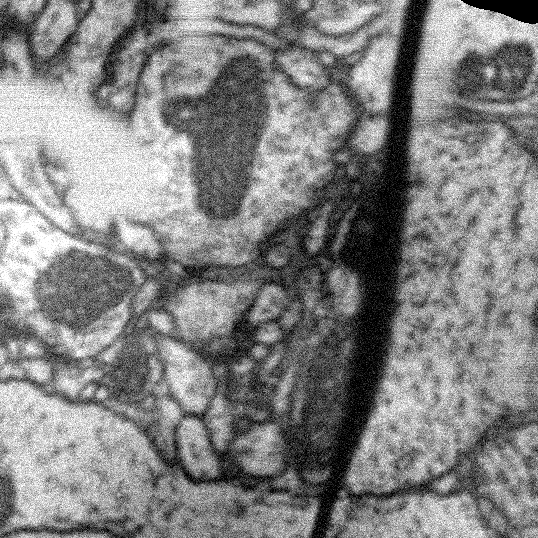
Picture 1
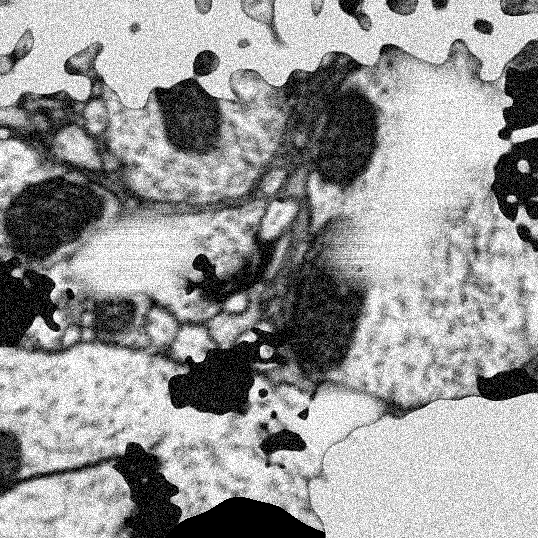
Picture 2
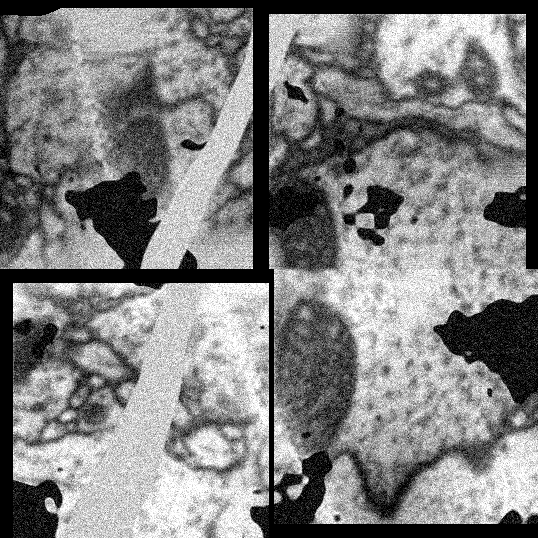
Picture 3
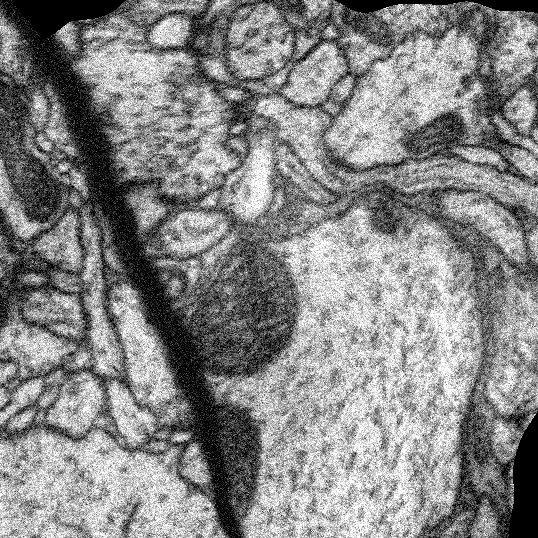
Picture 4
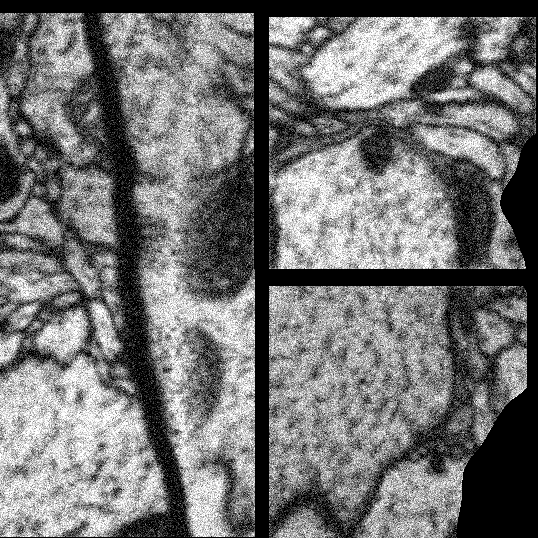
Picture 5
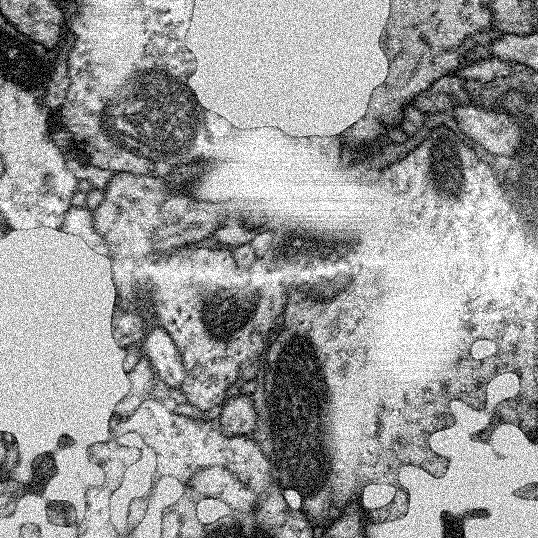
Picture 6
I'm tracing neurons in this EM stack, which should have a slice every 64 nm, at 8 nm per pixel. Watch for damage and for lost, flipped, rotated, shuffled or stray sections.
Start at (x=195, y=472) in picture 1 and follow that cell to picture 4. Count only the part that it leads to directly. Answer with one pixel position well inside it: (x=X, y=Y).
(x=137, y=424)

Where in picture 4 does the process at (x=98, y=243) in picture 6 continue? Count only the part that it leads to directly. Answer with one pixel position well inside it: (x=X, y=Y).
(x=61, y=245)

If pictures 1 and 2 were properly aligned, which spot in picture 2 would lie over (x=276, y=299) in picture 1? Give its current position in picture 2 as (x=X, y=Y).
(x=274, y=220)

